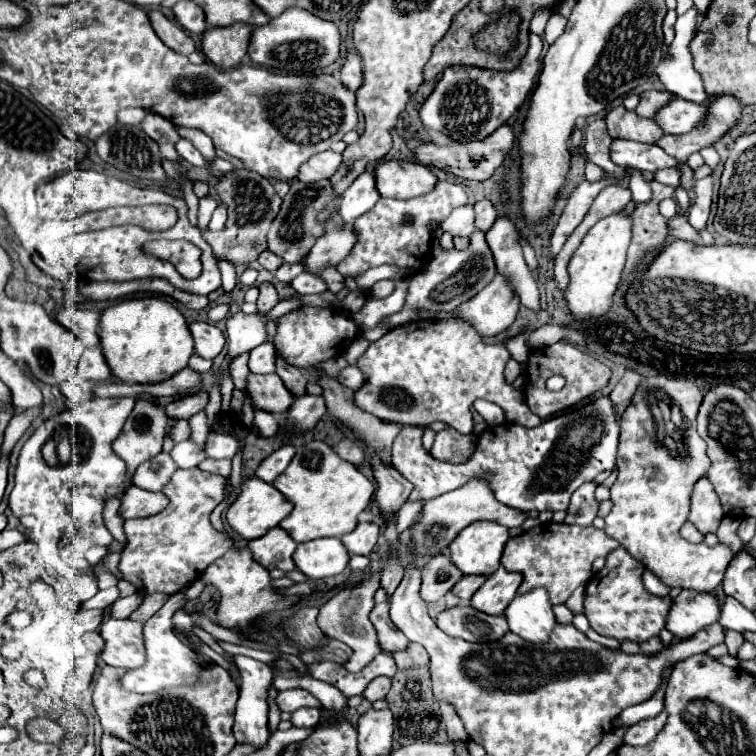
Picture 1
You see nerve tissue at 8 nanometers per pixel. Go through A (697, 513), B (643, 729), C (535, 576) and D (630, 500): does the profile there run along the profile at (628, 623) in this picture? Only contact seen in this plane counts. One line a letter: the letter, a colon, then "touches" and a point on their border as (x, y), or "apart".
A: apart
B: apart
C: touches (611, 550)
D: touches (633, 557)

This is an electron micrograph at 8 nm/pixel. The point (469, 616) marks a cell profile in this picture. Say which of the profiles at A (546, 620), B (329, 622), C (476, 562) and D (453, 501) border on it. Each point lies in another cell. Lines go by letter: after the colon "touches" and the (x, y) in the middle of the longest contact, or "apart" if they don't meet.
A: touches (507, 621)
B: apart
C: apart
D: apart

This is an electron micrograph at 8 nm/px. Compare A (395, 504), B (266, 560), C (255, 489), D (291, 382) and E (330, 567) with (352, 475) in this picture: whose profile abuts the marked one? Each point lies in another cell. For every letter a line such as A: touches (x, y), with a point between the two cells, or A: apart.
A: touches (375, 490)
B: touches (288, 534)
C: touches (287, 499)
D: apart
E: touches (318, 538)

